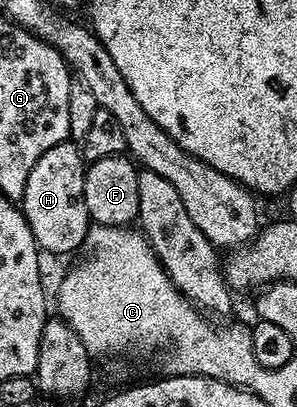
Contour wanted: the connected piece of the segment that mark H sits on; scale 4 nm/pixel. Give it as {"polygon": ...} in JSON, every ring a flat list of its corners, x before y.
{"polygon":[[72,140,54,144,50,152,42,152,38,164,30,168,30,176,26,176,22,209,24,219,30,224,30,232,41,251,68,254,71,250,79,251,83,247,84,238,90,229,84,191,85,169,81,147]]}

